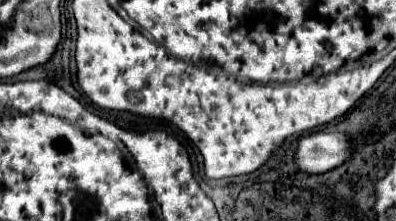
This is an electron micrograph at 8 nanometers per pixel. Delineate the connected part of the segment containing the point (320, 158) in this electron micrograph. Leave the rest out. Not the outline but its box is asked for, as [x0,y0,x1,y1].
[295,133,349,175]

